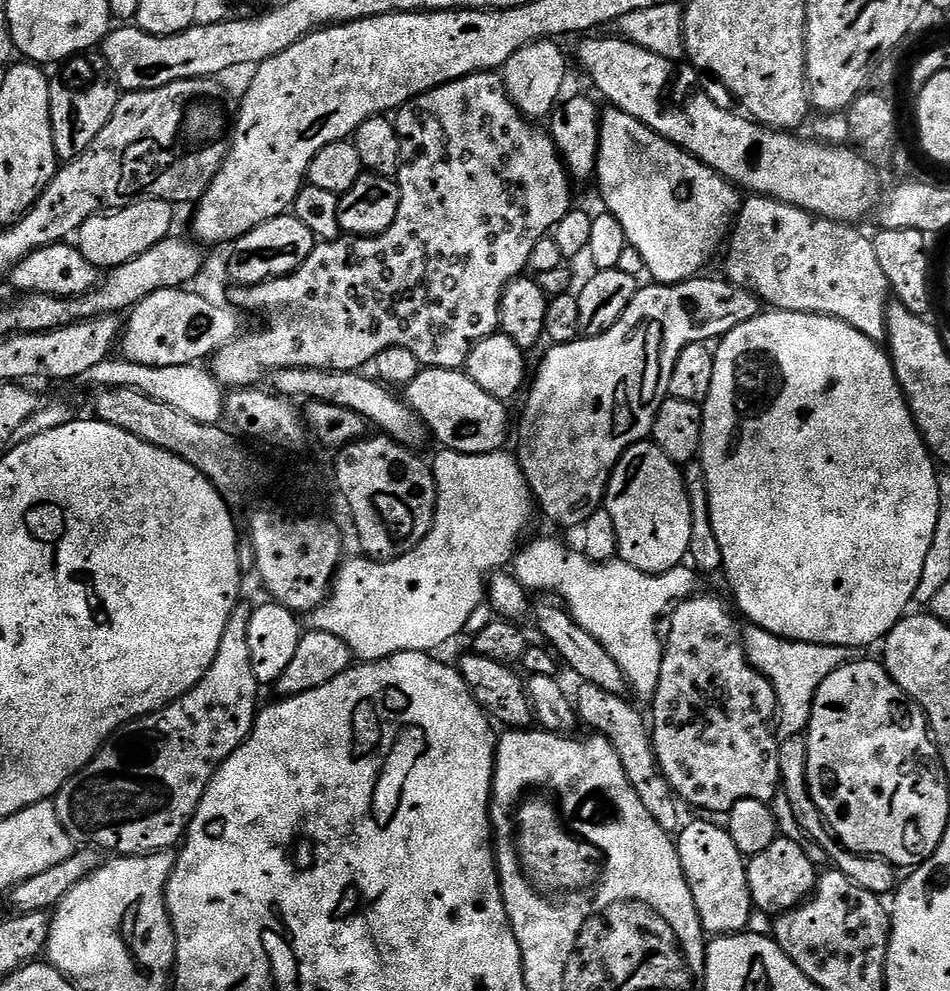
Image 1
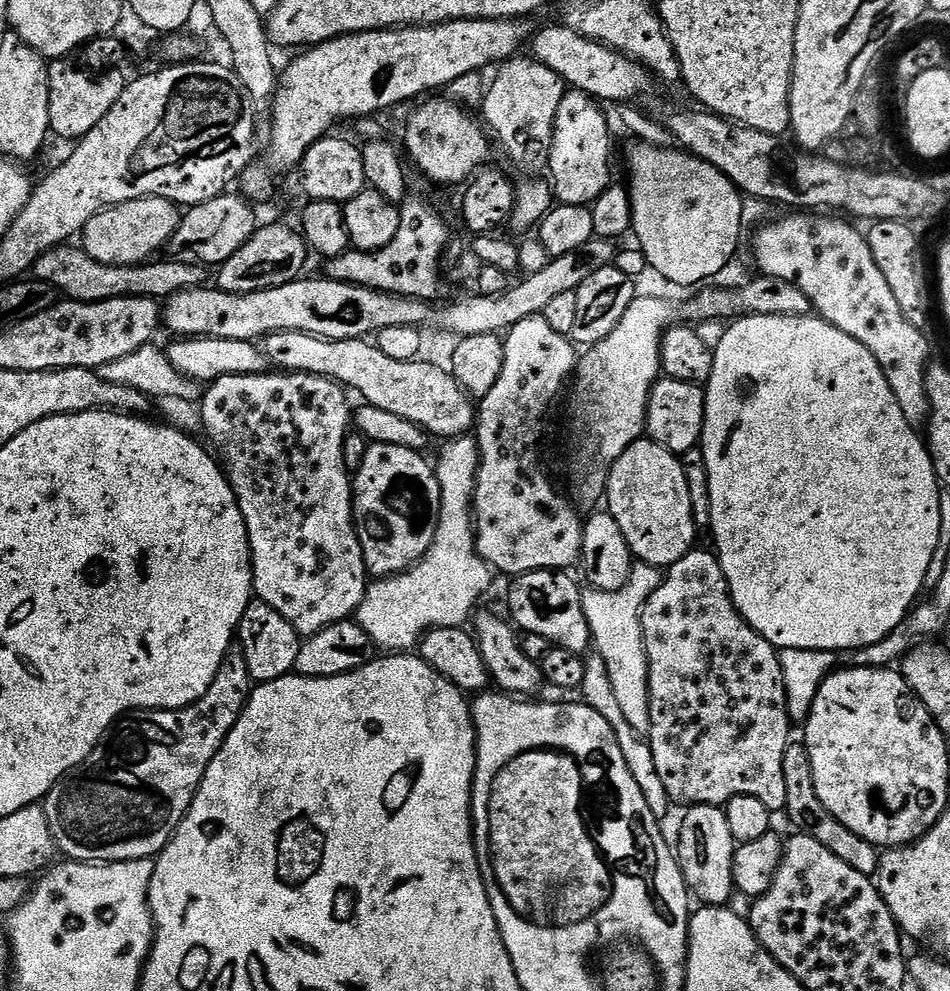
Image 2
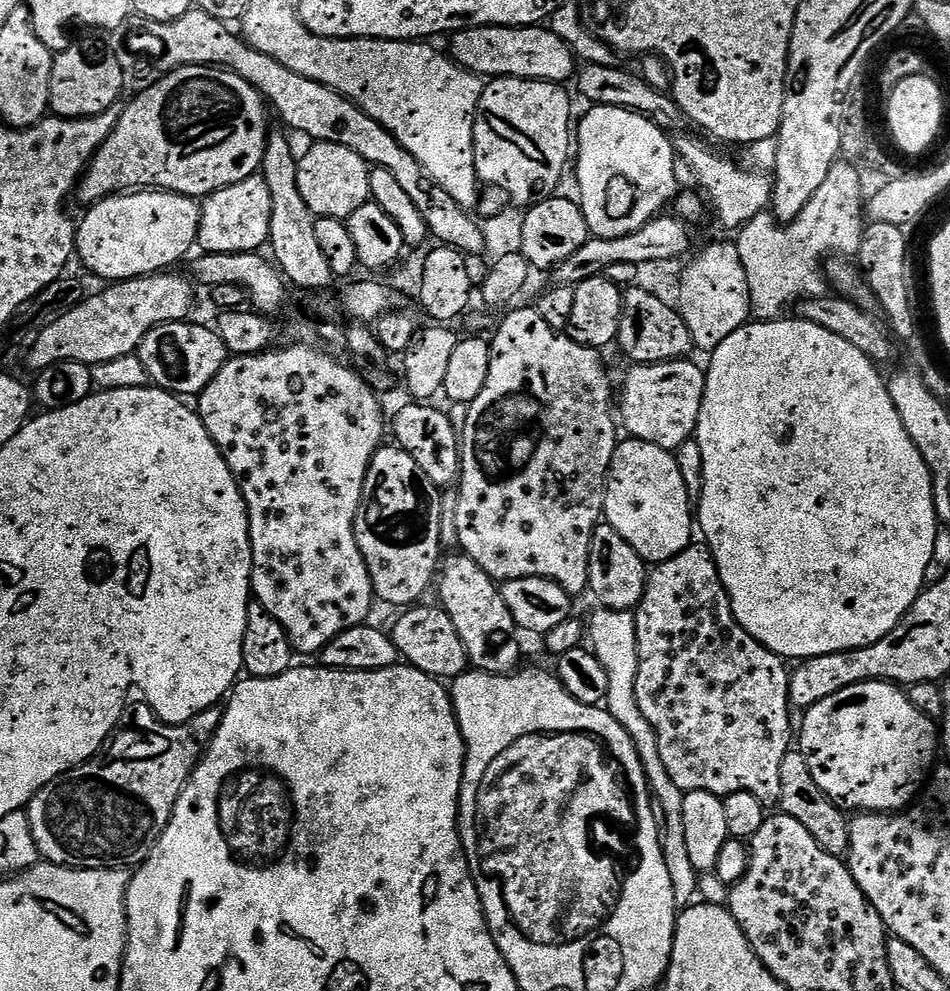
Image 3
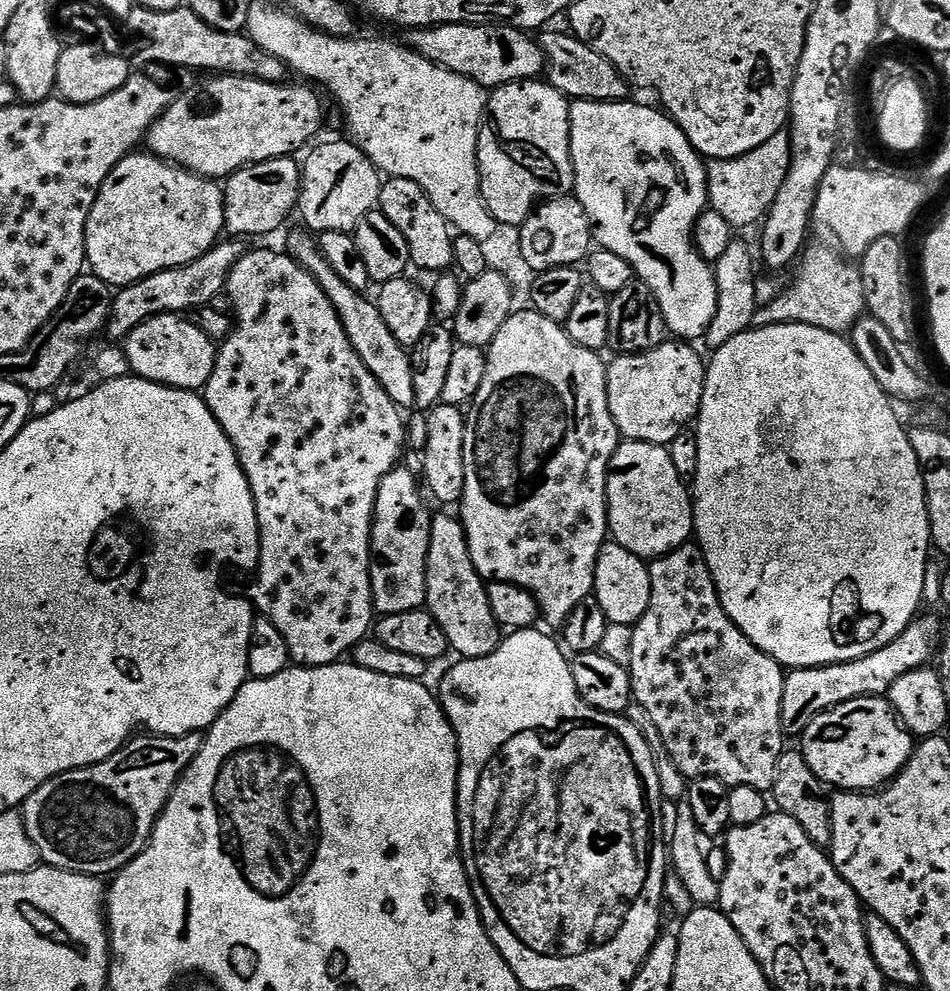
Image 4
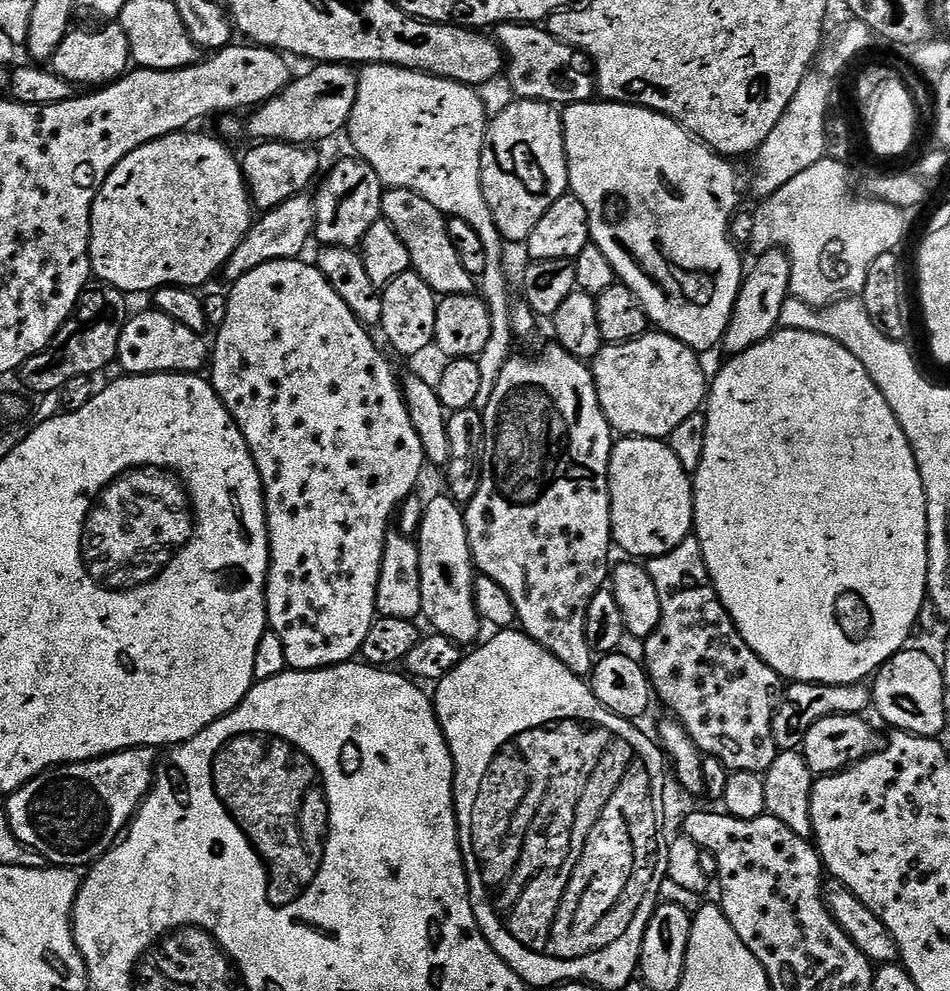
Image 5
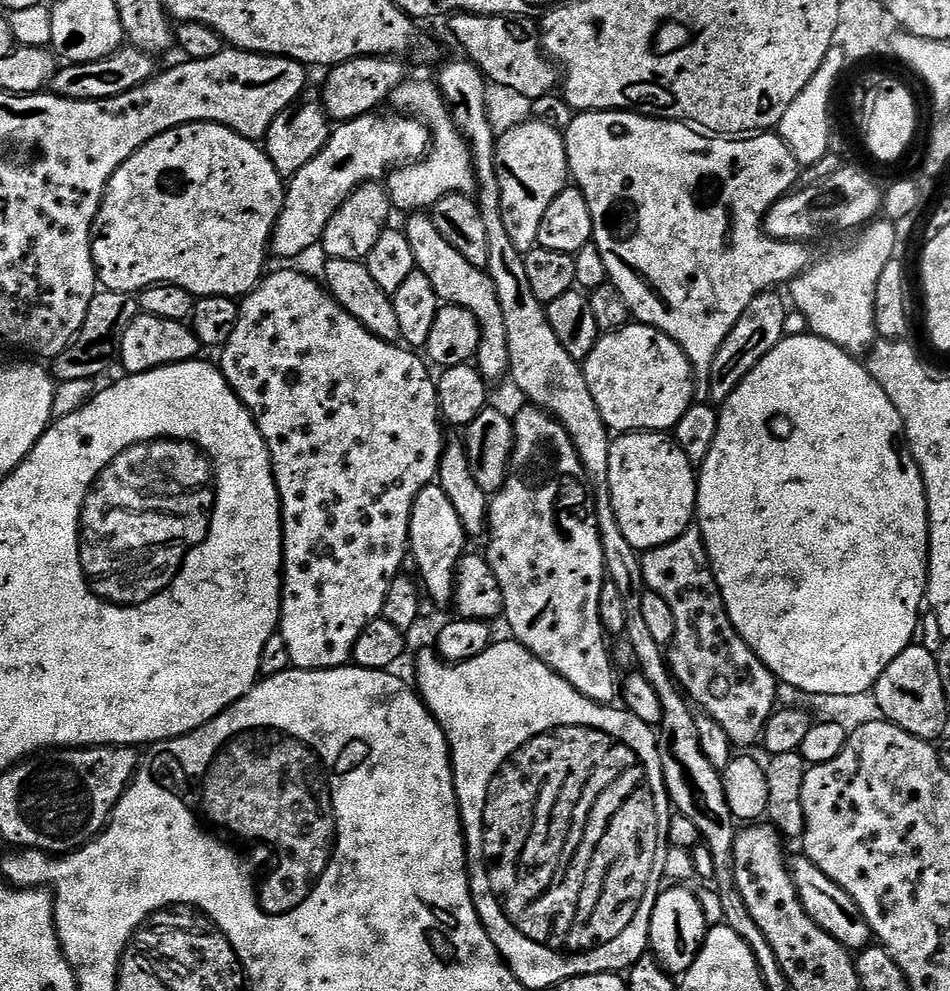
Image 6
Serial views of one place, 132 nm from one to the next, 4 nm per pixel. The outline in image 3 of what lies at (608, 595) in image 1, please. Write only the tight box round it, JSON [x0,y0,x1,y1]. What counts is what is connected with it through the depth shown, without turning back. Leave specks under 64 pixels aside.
[590,607,698,910]

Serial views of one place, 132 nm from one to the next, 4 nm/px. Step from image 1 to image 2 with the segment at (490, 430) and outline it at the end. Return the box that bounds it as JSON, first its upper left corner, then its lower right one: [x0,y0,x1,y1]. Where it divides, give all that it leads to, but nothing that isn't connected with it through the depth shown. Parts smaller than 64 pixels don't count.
[262,332,478,438]

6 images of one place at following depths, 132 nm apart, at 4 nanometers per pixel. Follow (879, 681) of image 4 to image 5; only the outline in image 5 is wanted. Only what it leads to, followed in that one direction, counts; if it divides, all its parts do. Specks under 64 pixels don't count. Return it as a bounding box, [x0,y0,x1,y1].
[772,683,870,750]

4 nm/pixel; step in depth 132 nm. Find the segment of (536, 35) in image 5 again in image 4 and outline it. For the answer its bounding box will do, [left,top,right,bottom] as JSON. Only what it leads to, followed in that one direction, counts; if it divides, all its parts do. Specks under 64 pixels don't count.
[539,31,630,102]

